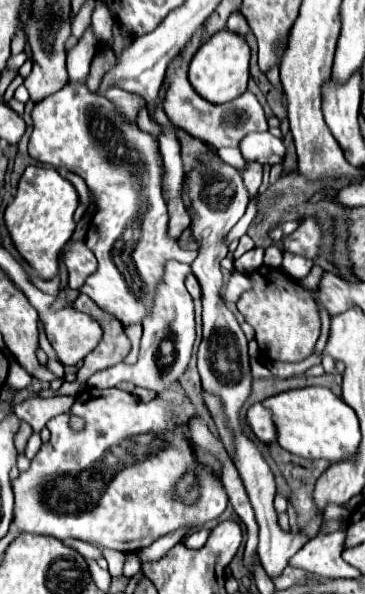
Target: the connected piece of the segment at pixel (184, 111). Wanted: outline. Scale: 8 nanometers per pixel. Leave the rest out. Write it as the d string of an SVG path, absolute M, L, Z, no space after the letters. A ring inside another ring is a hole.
M176 73L176 77L172 77L172 89L168 89L168 97L164 99L164 111L166 111L168 119L174 121L180 129L184 129L190 135L206 141L214 149L220 149L220 147L238 147L240 141L248 133L268 131L264 109L262 109L260 101L256 99L256 95L252 91L246 91L240 97L228 101L228 103L214 105L214 103L206 101L204 97L200 97L194 91L194 87L190 85L186 73Z

